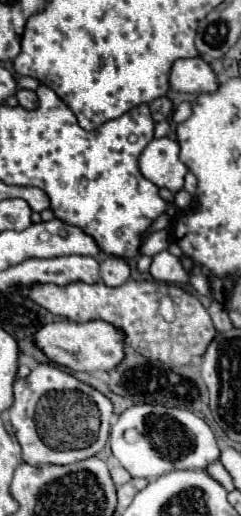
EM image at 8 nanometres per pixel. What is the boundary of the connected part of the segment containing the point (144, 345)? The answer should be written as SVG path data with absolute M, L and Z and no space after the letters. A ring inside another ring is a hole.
M127 281L119 287L107 287L105 283L69 283L65 287L59 285L33 285L31 289L21 291L25 297L33 299L53 315L69 319L73 323L85 323L93 319L101 319L111 323L115 329L125 333L125 343L133 347L137 353L149 359L173 363L173 365L189 365L195 357L201 357L217 335L213 321L207 309L195 295L189 295L177 285L157 283L157 281ZM163 299L169 299L175 309L173 321L167 321L159 307Z

